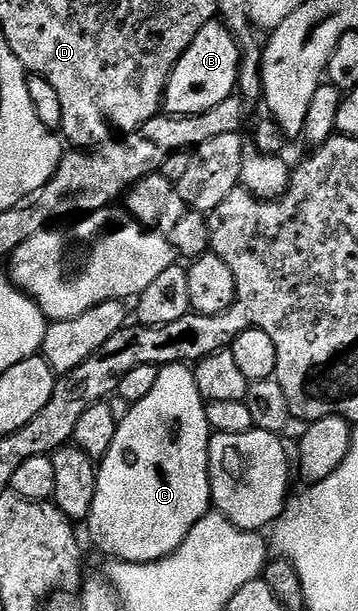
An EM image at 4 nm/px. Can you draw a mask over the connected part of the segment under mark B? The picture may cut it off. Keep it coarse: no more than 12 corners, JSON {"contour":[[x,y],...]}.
{"contour":[[202,25],[168,78],[163,114],[197,115],[233,98],[240,47]]}

